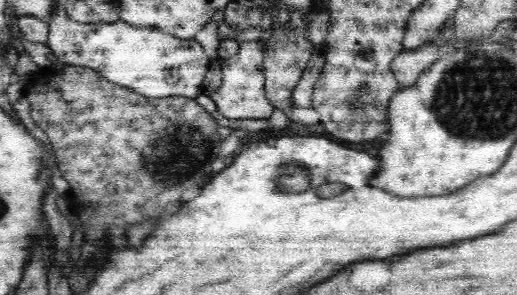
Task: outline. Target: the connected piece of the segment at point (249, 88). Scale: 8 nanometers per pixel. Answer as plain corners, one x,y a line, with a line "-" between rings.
260,40
242,42
240,50
230,58
221,59
222,84
210,97
216,103
218,112
227,119
266,119
268,120
275,109
265,95
264,50
267,44

